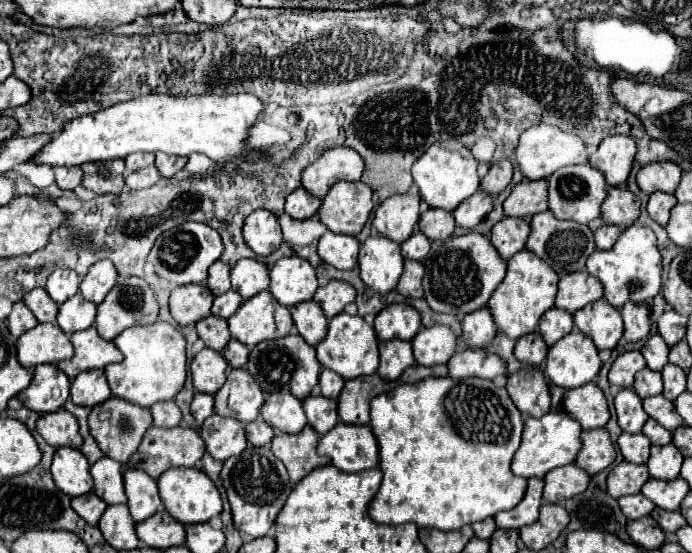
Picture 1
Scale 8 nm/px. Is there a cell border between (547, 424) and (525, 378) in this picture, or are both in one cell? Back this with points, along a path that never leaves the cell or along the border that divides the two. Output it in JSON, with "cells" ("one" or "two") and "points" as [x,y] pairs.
{"cells":"two","points":[[524,419],[532,417],[540,418],[542,417],[542,415],[549,413],[551,410]]}

